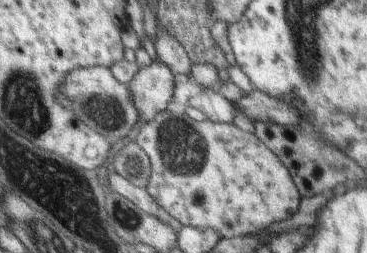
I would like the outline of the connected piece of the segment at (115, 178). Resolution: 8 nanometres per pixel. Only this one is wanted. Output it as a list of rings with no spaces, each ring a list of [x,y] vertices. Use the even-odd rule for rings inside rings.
[[[111,170],[108,174],[108,185],[112,187],[113,191],[122,194],[126,199],[138,204],[148,213],[154,214],[176,228],[179,227],[171,215],[166,210],[160,208],[158,203],[154,201],[154,198],[148,193],[147,188],[138,187],[131,181],[128,181],[128,179],[124,179],[120,173],[112,172]]]

